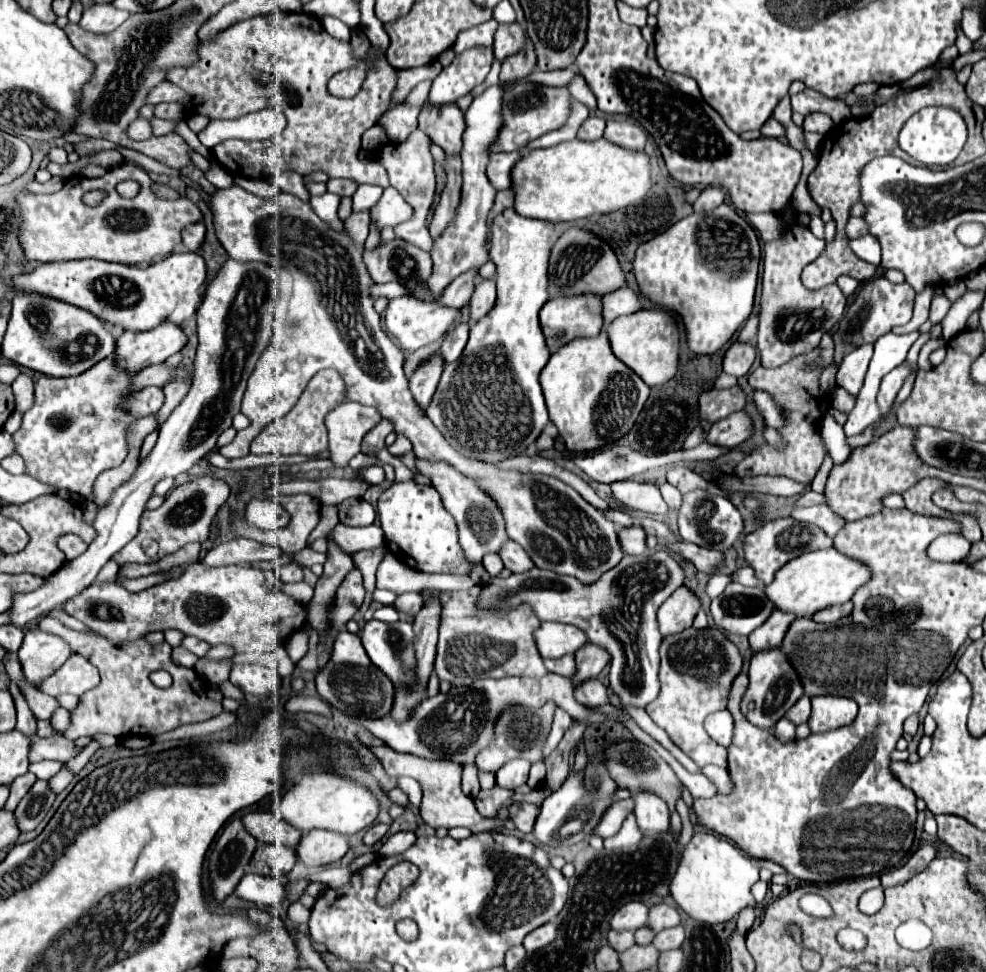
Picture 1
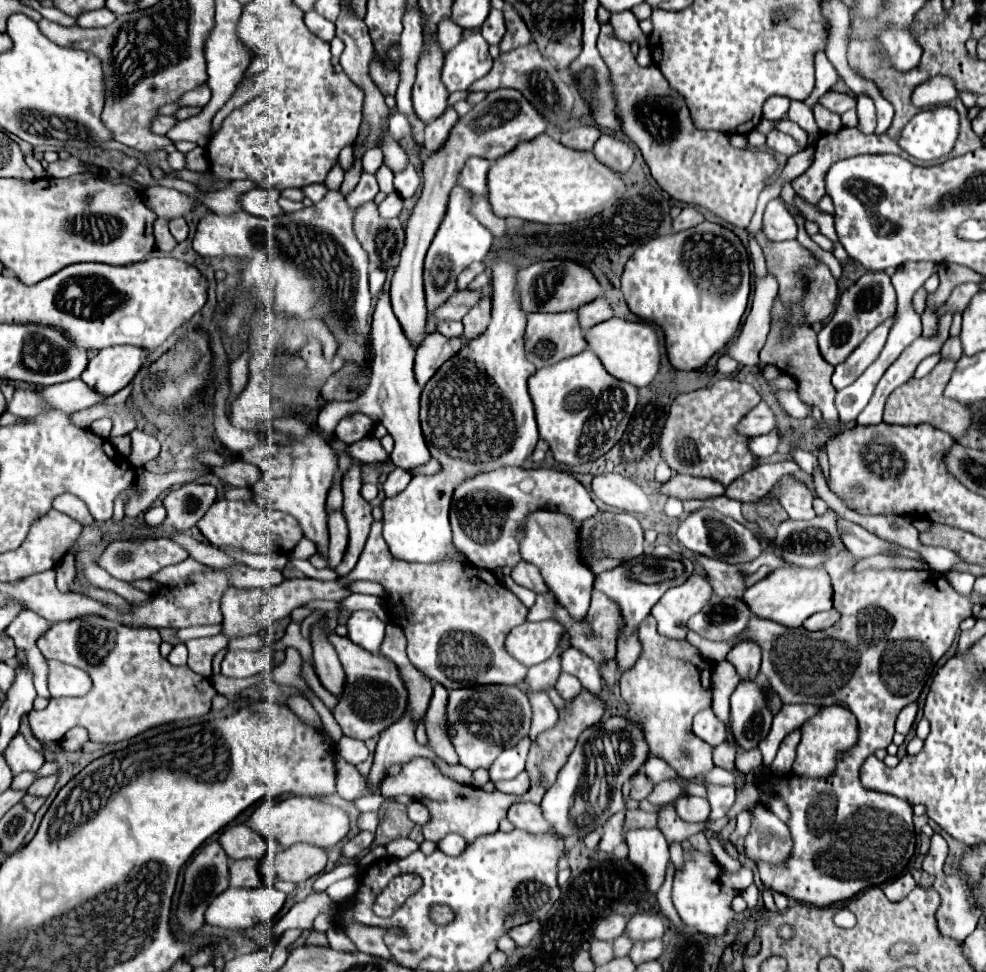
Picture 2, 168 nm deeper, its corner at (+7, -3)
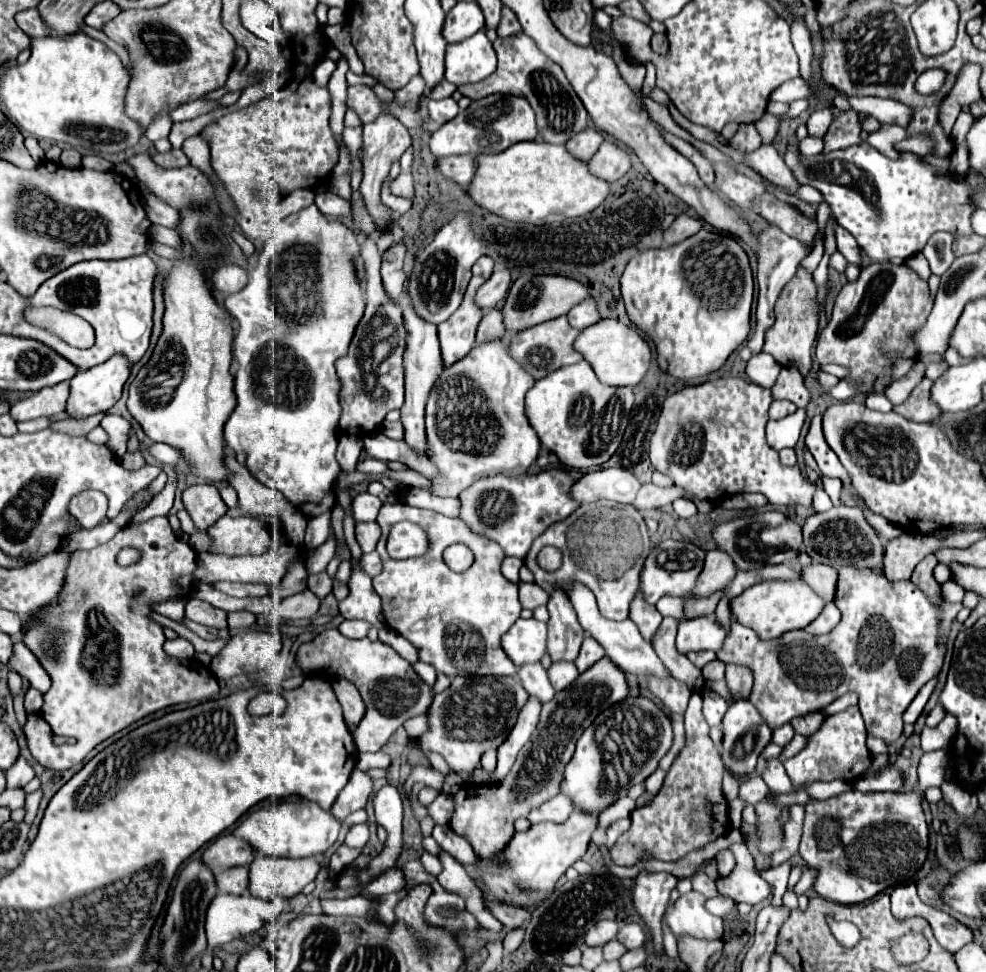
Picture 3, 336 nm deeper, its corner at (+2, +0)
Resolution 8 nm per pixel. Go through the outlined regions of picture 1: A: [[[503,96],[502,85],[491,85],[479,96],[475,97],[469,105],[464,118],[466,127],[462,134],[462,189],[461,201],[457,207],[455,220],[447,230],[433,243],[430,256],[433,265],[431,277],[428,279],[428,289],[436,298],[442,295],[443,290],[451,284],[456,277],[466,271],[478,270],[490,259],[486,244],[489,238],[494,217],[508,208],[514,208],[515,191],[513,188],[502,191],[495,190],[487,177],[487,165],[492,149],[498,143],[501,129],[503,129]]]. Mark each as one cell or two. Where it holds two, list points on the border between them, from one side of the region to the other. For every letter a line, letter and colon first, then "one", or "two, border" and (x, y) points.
A: two, border (498, 191), (494, 195), (492, 206), (487, 213), (486, 225), (489, 228)

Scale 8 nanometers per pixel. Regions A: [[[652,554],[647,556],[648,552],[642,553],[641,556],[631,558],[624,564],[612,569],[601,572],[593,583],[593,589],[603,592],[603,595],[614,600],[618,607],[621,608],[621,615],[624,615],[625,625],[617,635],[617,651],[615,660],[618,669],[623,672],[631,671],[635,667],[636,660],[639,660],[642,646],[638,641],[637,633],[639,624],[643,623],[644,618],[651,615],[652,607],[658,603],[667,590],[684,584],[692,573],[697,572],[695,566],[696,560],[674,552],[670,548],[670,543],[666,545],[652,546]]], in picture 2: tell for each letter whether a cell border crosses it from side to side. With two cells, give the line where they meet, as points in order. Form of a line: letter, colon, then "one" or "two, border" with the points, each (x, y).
A: one

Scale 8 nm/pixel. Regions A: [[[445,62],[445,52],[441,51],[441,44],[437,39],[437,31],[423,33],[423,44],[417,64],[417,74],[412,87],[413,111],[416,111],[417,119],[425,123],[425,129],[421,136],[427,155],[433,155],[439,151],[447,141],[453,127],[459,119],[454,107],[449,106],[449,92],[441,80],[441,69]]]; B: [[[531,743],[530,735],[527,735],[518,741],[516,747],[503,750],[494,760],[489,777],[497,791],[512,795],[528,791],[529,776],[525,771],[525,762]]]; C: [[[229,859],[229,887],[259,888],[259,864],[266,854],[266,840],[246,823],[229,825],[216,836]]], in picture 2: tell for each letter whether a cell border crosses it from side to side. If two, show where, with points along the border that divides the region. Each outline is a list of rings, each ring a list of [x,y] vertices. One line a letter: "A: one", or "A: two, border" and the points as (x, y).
A: two, border (448, 105), (440, 115), (425, 123)
B: two, border (524, 771), (522, 770), (509, 779), (493, 782)
C: two, border (229, 861), (244, 858), (255, 858), (258, 861)

